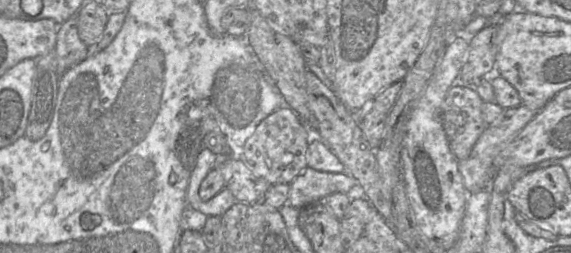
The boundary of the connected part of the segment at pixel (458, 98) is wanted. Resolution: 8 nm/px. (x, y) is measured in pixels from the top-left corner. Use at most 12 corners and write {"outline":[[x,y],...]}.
{"outline":[[455,83],[441,120],[456,158],[488,127],[475,87]]}

